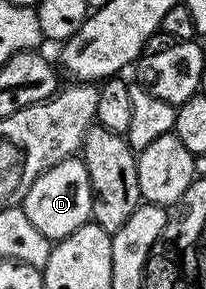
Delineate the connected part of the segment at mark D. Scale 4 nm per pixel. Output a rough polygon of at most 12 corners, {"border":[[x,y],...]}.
{"border":[[84,160],[46,168],[22,208],[59,241],[91,220]]}

